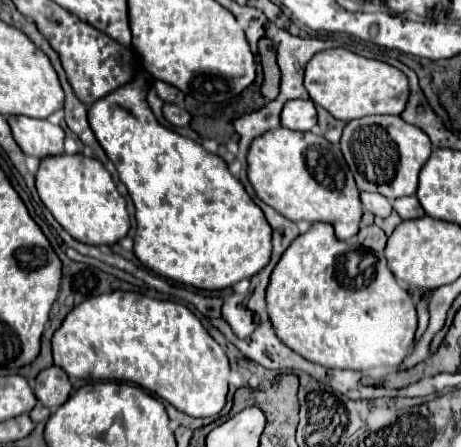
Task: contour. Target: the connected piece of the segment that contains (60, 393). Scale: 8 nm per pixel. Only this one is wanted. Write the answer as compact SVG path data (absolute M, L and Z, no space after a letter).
M56 365L40 371L36 377L34 393L38 401L50 409L56 409L62 403L66 403L66 399L70 397L70 391L72 391L72 385L68 381L68 375L64 373L64 369Z

